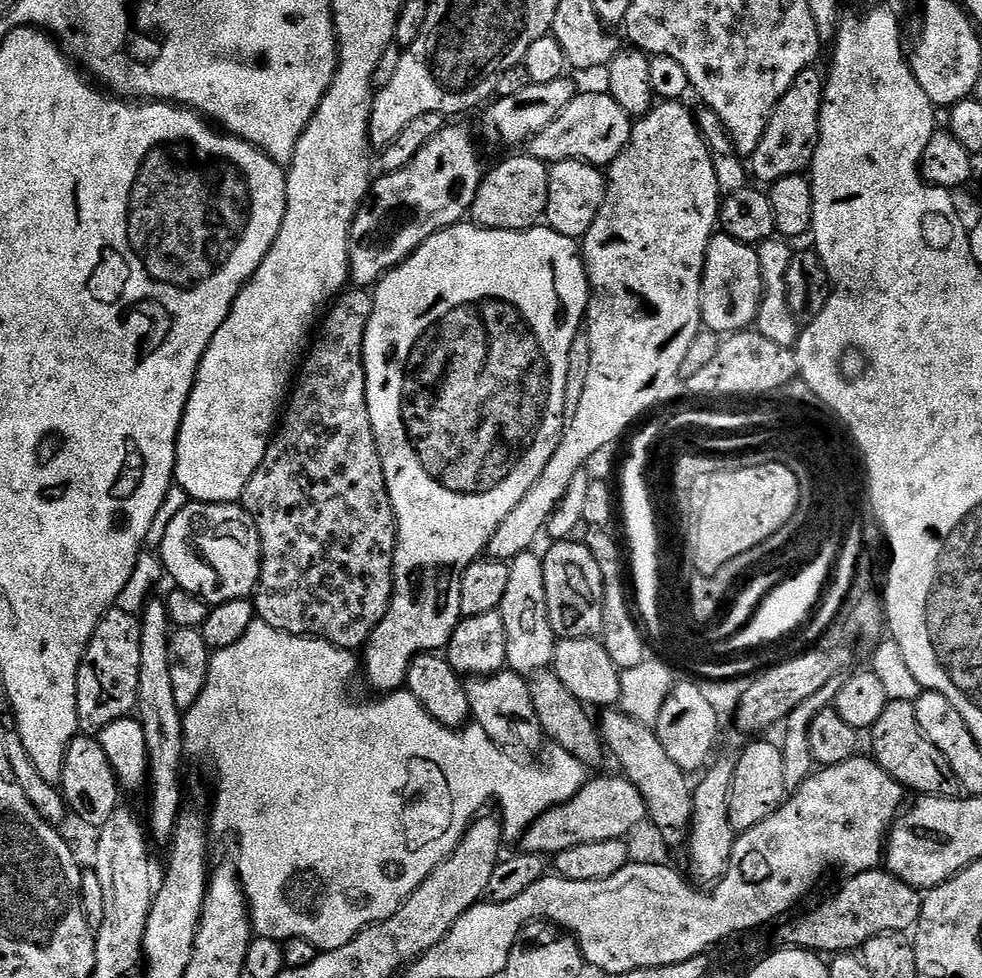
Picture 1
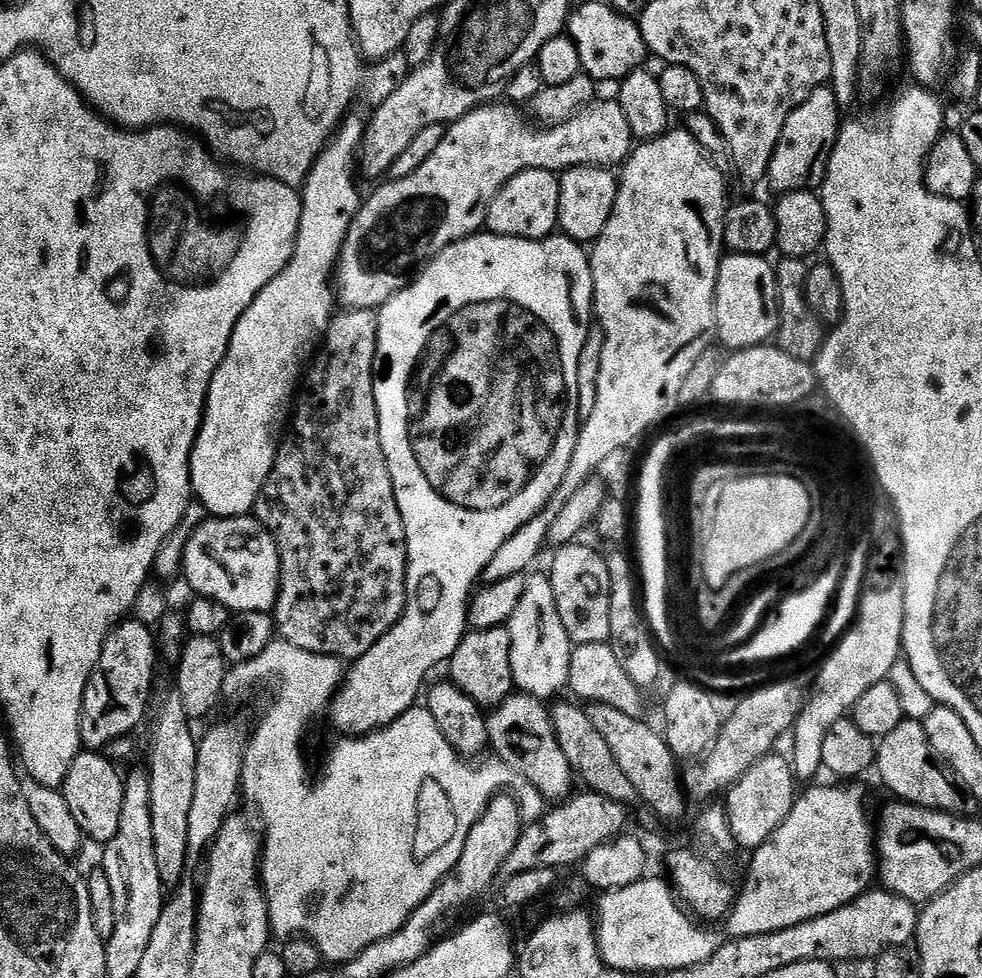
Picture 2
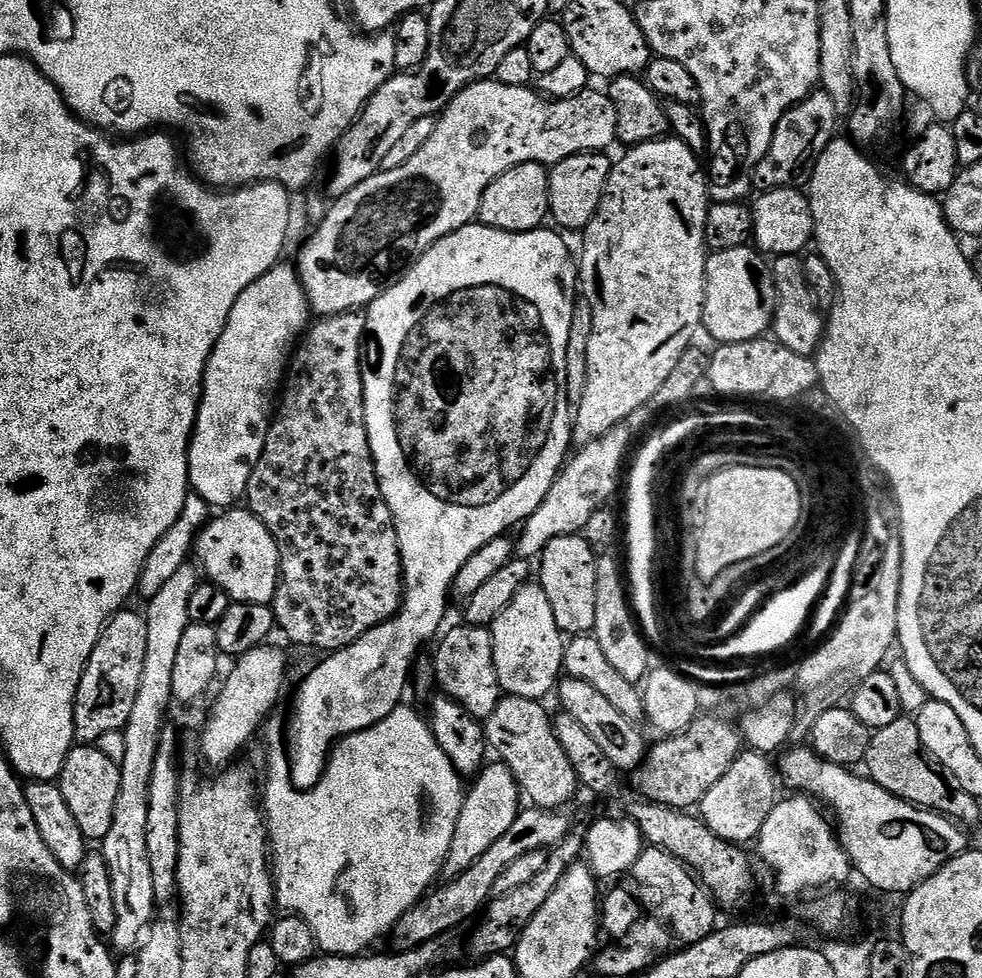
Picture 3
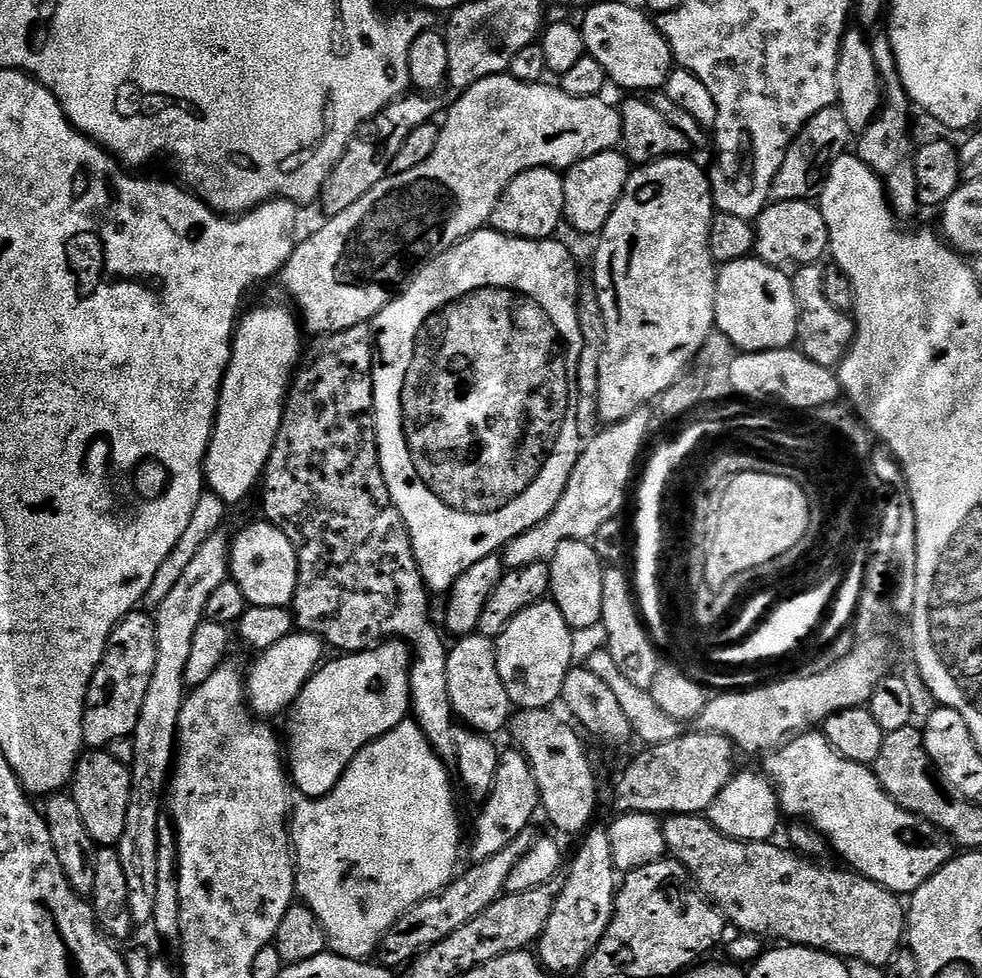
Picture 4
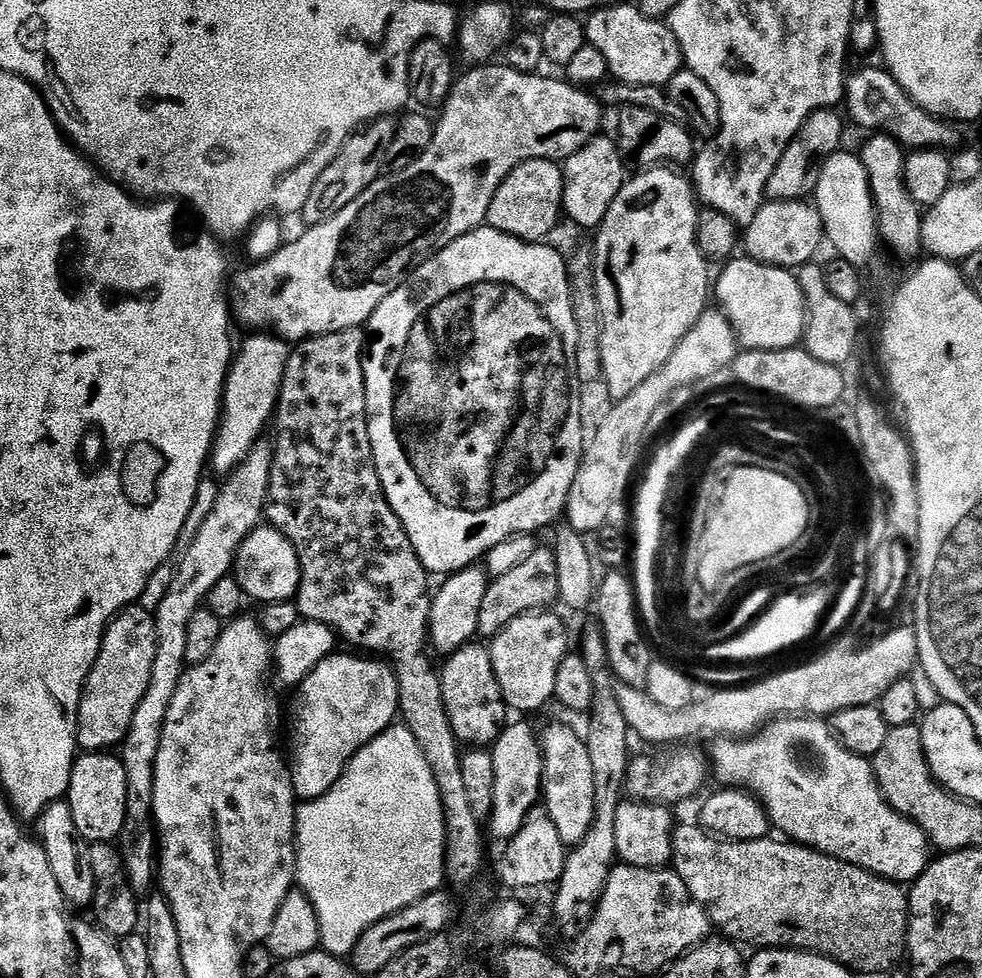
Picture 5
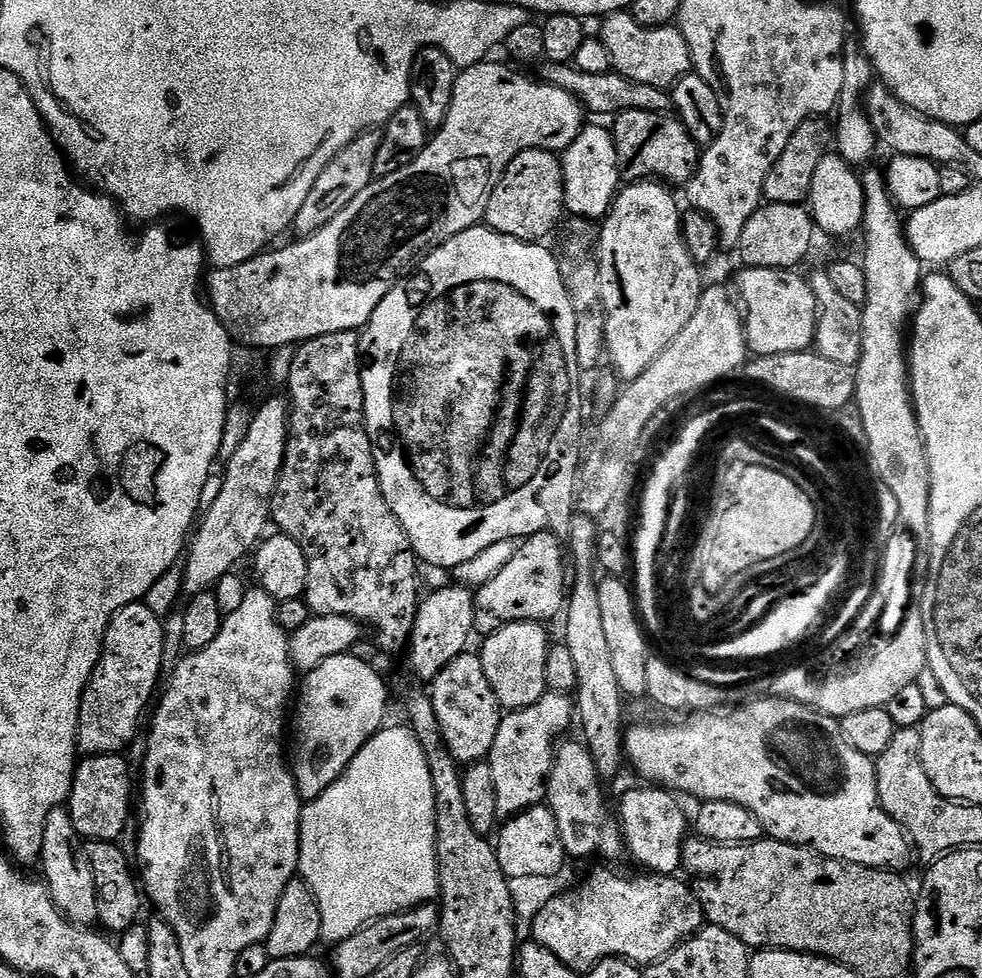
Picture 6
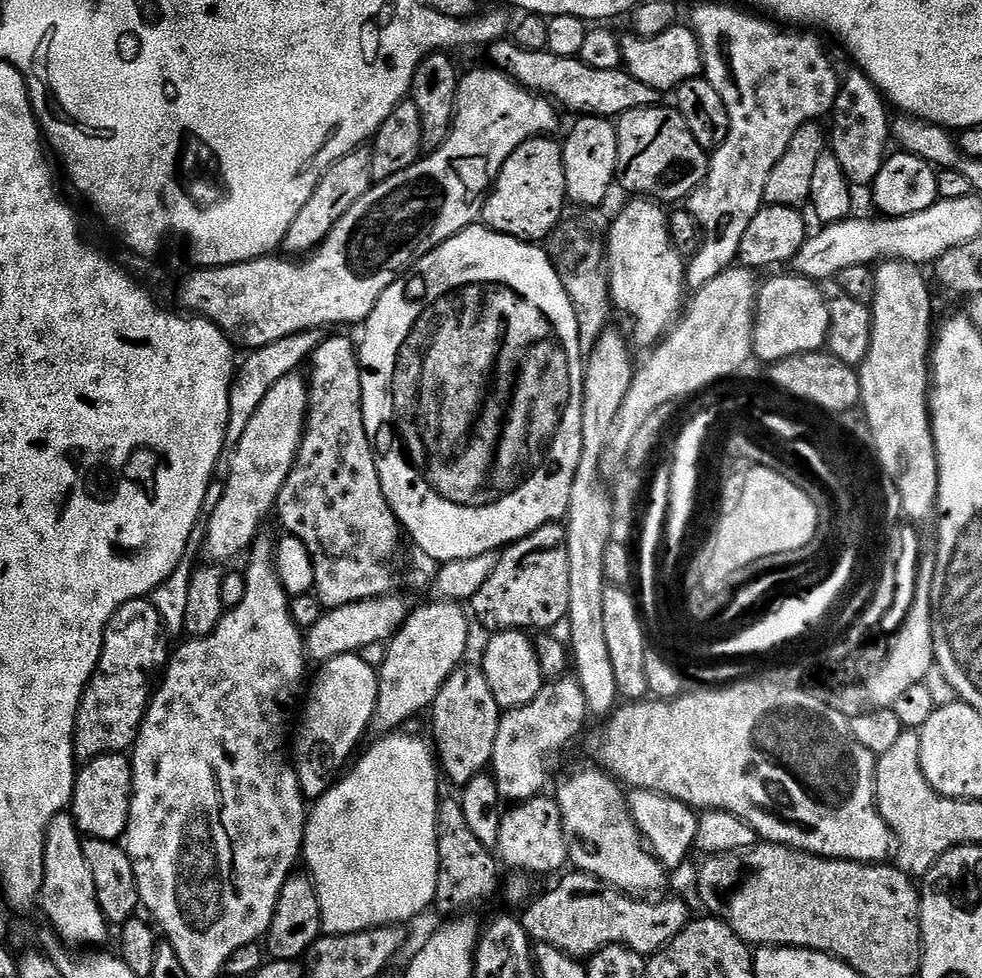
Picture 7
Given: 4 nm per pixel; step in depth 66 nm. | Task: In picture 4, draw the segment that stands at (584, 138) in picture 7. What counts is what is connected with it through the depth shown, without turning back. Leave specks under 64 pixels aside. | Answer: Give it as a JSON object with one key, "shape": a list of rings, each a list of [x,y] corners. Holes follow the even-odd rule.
{"shape":[[[597,150],[571,165],[563,173],[564,184],[564,211],[563,219],[568,220],[580,232],[599,233],[604,227],[604,219],[608,217],[613,204],[620,197],[624,188],[624,181],[630,171],[630,164],[619,151],[604,152]]]}

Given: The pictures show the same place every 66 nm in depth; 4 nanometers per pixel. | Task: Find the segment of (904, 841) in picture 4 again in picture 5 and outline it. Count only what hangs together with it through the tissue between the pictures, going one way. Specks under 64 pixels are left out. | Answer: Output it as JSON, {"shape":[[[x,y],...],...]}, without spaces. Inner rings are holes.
{"shape":[[[788,716],[764,725],[747,738],[720,738],[710,756],[710,772],[717,785],[739,788],[756,797],[768,814],[771,827],[789,841],[815,848],[839,860],[850,862],[901,886],[911,885],[930,863],[928,836],[917,824],[899,816],[880,793],[871,763],[865,757],[846,750],[831,727],[814,716]]]}

